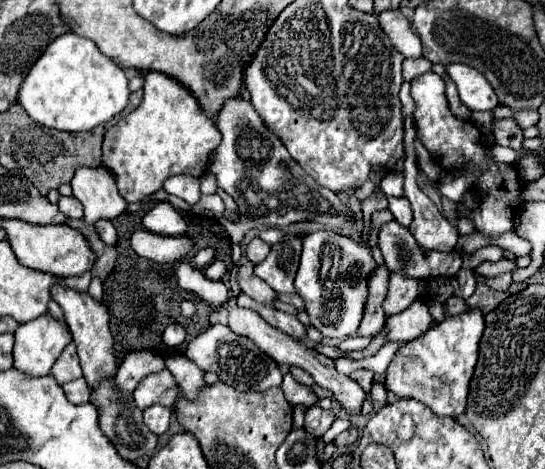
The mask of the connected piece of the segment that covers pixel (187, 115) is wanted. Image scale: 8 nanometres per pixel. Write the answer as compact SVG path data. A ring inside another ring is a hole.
M147 72L143 102L121 122L105 132L103 166L117 178L117 190L127 202L139 202L157 192L169 176L207 172L211 152L219 146L221 132L199 108L199 100L175 78L161 72Z

